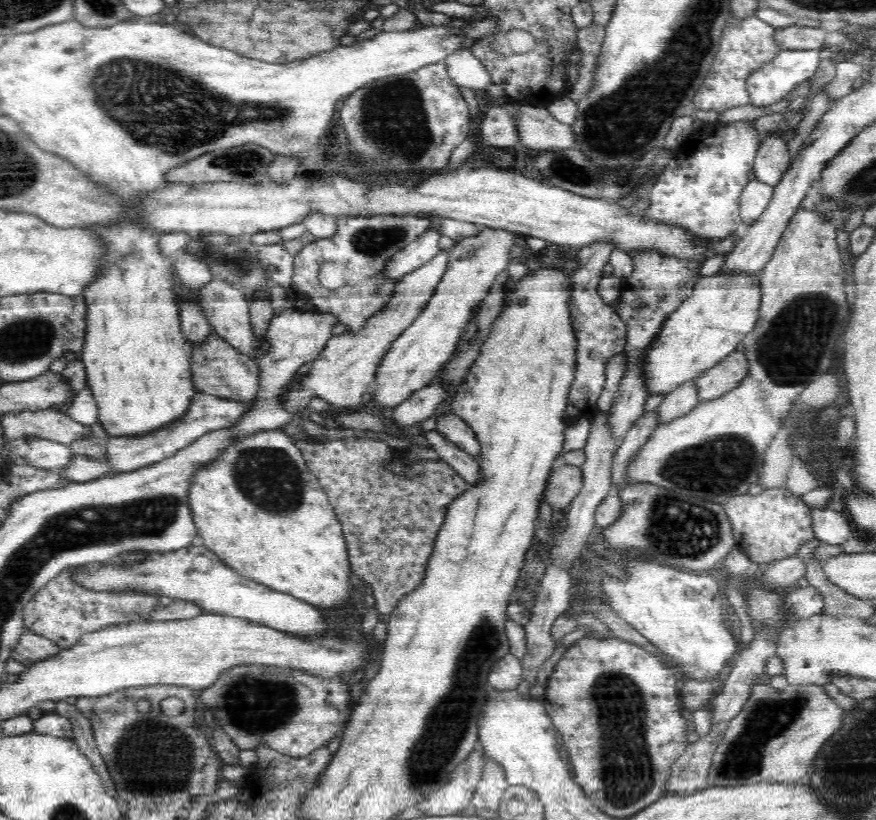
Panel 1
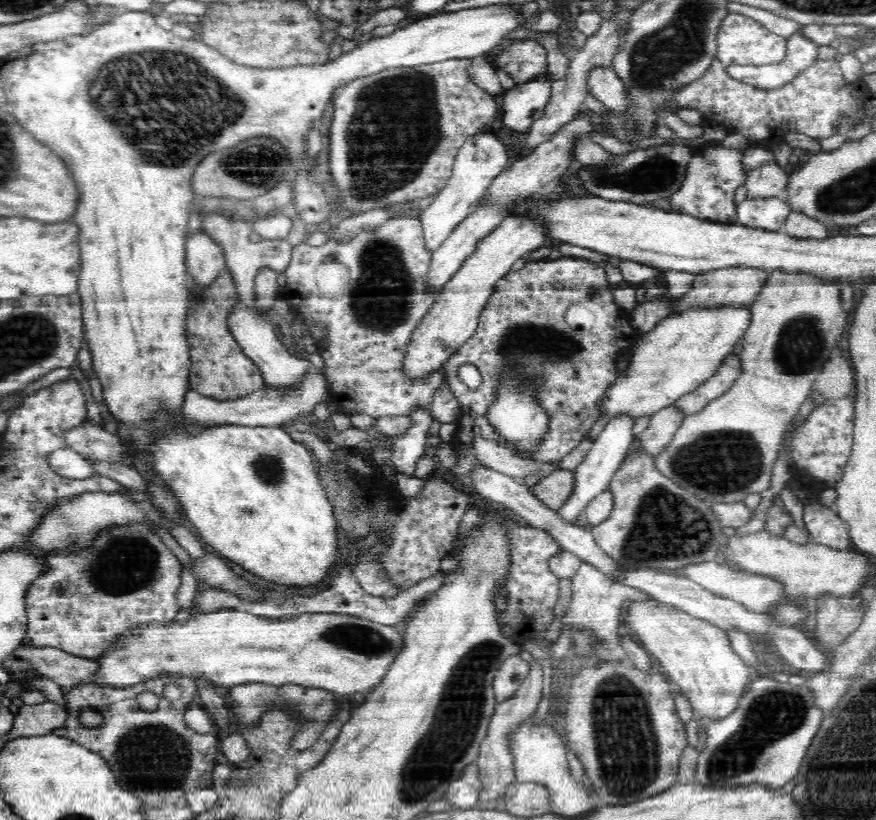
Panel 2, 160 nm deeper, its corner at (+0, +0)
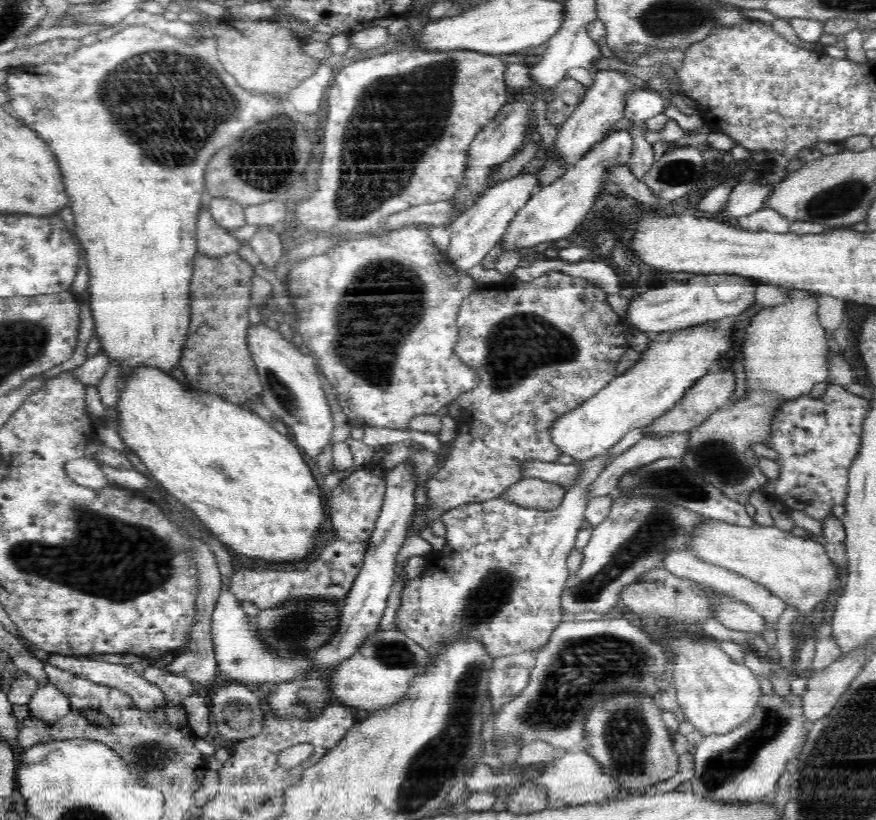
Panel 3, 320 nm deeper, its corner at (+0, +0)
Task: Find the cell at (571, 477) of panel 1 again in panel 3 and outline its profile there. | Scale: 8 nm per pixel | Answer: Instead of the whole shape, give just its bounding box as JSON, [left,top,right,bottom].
[501,478,566,509]

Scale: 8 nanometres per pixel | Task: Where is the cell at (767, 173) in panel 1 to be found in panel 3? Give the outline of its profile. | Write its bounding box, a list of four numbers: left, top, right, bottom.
[720,183,773,221]

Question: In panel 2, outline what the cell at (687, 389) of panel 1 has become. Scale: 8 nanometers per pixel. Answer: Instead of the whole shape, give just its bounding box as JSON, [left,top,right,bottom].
[628,402,684,458]

